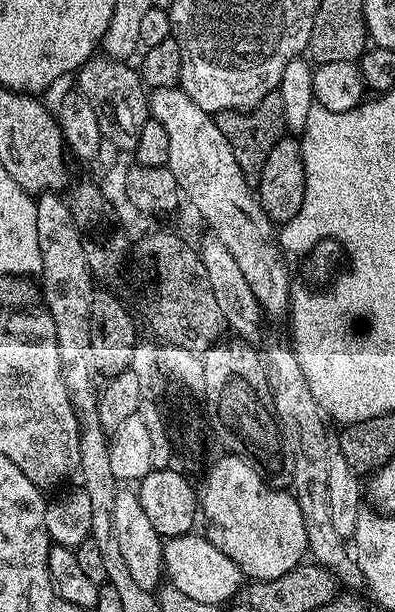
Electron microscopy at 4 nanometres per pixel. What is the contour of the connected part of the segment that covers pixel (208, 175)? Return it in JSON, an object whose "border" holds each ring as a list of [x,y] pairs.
{"border":[[[175,86],[151,91],[148,100],[148,113],[158,124],[166,128],[170,136],[170,156],[168,157],[168,170],[174,172],[174,180],[180,186],[181,195],[189,202],[198,213],[204,217],[204,222],[209,226],[211,233],[226,248],[230,248],[230,256],[238,263],[238,269],[246,284],[250,284],[250,292],[258,300],[261,311],[272,318],[287,319],[292,305],[293,282],[288,280],[288,270],[284,267],[286,261],[278,241],[278,230],[274,223],[268,219],[266,212],[260,206],[259,197],[248,187],[246,171],[238,168],[238,159],[235,158],[230,144],[226,144],[225,130],[218,128],[215,117],[208,114],[186,92]]]}

